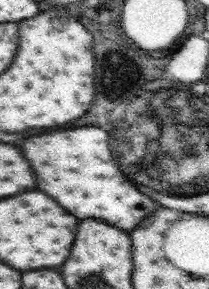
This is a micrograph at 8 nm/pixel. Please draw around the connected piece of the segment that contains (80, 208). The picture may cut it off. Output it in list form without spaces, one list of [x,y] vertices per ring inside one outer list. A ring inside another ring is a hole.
[[[100,127],[54,131],[48,135],[30,137],[20,147],[34,169],[36,187],[54,197],[78,219],[98,217],[124,231],[132,231],[156,209],[156,203],[148,195],[140,193],[134,183],[126,179],[126,175],[122,175],[110,153],[108,133]]]

